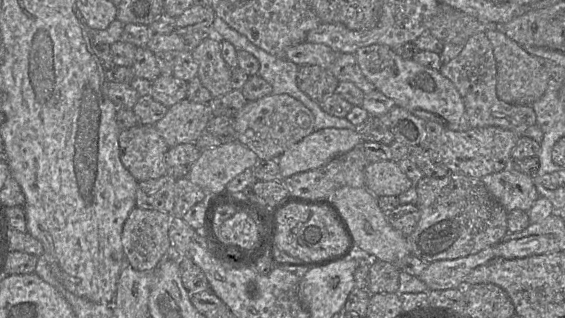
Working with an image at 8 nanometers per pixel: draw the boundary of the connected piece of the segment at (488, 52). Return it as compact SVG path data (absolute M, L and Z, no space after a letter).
M485 32L471 36L462 51L450 62L443 64L439 72L458 90L471 128L500 127L523 136L529 128L537 124L532 106L512 105L498 97L497 64L492 44Z

